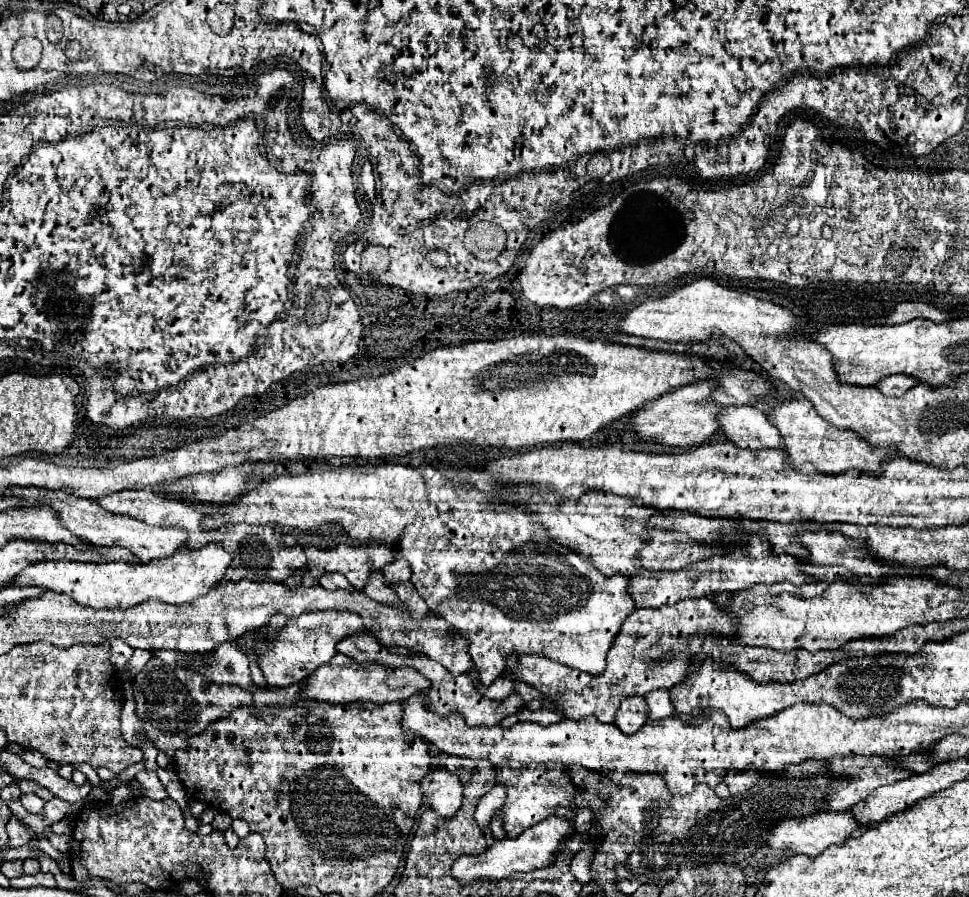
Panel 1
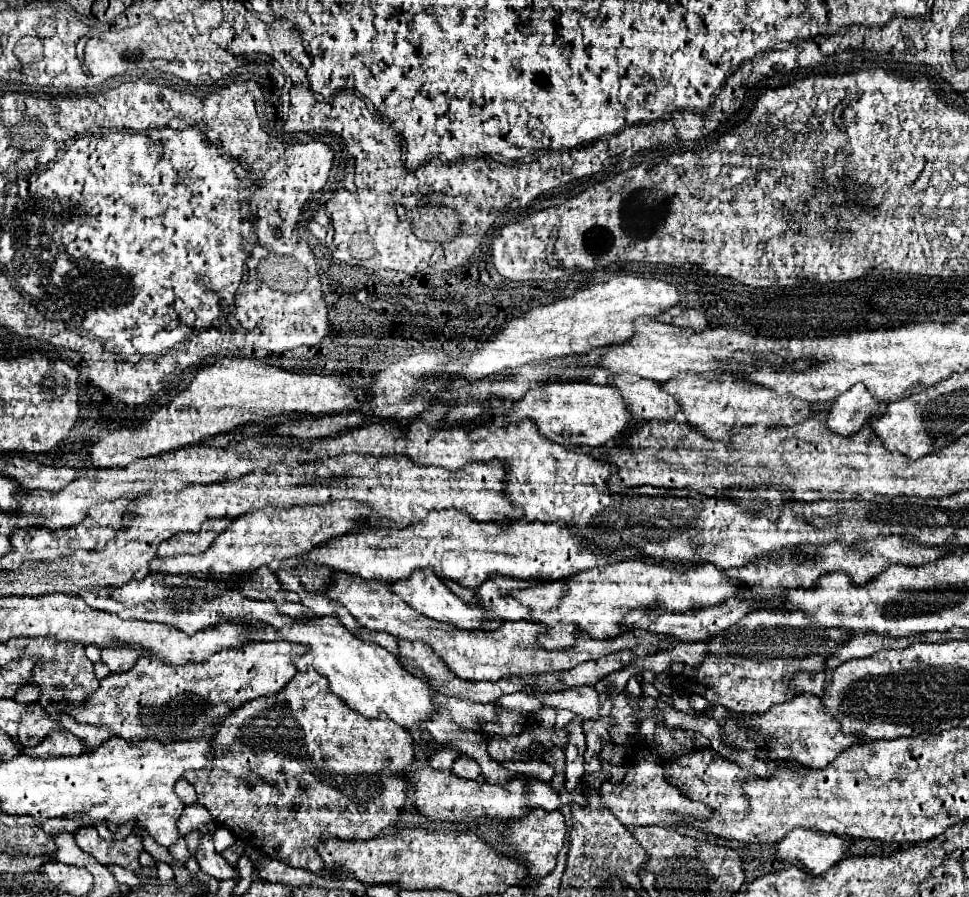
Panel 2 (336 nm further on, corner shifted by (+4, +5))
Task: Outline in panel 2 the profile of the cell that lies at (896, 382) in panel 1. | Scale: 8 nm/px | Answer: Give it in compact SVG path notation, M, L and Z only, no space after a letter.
M853 385L833 401L827 427L841 437L853 437L859 429L869 425L871 417L877 415L877 405L879 401L875 401L863 385Z

